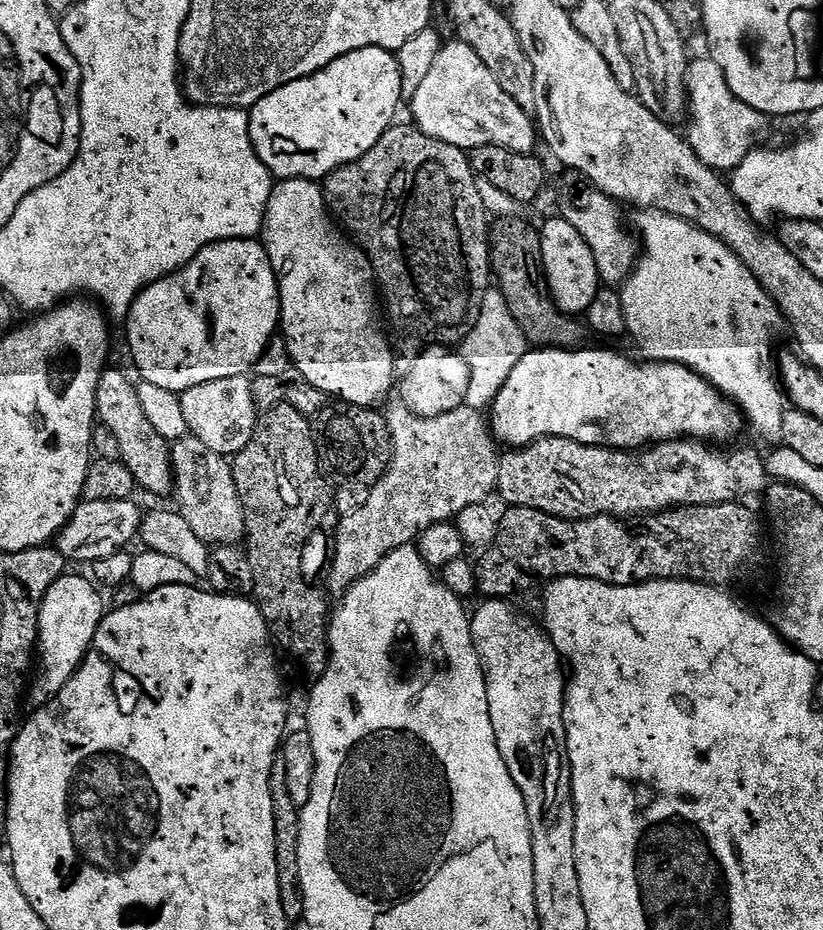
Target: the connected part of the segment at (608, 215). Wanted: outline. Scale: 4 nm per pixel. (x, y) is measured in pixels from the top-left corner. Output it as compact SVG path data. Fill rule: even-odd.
M587 191L569 198L568 205L565 206L564 212L562 212L563 219L568 220L570 226L574 226L574 230L578 230L578 234L582 234L582 238L586 238L586 246L590 246L590 250L594 254L594 262L598 266L601 281L605 285L623 285L638 263L638 257L642 252L641 245L638 243L637 237L630 231L630 228L630 233L628 233L628 228L624 225L619 210L616 209L619 208L617 201L602 191Z

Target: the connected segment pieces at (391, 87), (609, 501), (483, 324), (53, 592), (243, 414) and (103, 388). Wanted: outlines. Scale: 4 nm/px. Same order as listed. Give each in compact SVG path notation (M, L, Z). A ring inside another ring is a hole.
M384 48L354 50L334 62L330 62L321 72L316 72L313 76L307 76L301 80L290 82L270 94L266 94L266 98L258 101L248 112L248 125L250 126L252 145L258 154L258 158L268 168L268 171L272 173L273 177L279 178L280 180L323 181L324 177L328 176L334 170L338 170L342 166L346 166L350 162L362 158L362 154L366 154L375 146L378 138L382 138L382 134L386 134L386 130L393 127L394 121L397 119L397 117L395 118L396 111L400 108L400 96L402 97L403 92L404 87L402 86L402 78L400 77L400 61L393 53L387 52Z
M547 436L522 448L505 451L506 454L500 456L498 496L505 500L505 505L514 508L542 510L564 520L587 520L590 516L635 518L673 508L731 504L748 498L744 496L756 496L760 491L761 495L769 487L768 465L763 455L760 457L752 448L740 448L727 456L712 448L715 447L703 440L681 438L631 452Z
M489 290L482 298L482 310L478 314L478 322L474 330L459 345L458 351L470 370L470 386L464 399L464 404L470 408L481 410L491 409L496 395L502 386L506 386L506 378L518 366L530 345L524 331L514 322L510 310L504 301L504 295L498 290Z
M65 574L46 590L46 598L40 607L38 618L38 668L40 673L36 681L31 681L30 696L32 692L33 705L43 706L52 697L58 695L62 686L70 682L70 678L84 662L84 656L92 648L94 634L98 626L104 621L106 607L101 589L87 575L71 576Z
M247 375L234 378L222 378L218 382L202 382L202 386L194 386L190 390L179 393L182 415L186 418L189 433L201 440L210 450L225 458L234 458L250 442L256 429L258 407L252 389L253 381Z
M105 367L98 382L96 411L99 423L108 428L110 434L114 434L114 438L118 438L119 459L126 466L126 470L134 474L137 485L143 491L145 488L156 496L171 497L174 492L174 469L170 441L162 438L162 434L158 434L154 426L150 426L150 420L142 411L142 402L138 402L137 385L128 381L126 373L112 367Z

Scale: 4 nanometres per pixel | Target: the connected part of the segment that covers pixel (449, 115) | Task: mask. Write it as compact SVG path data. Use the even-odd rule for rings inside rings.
M459 38L453 39L453 44L445 43L441 47L438 58L434 58L434 64L426 73L426 78L422 78L422 82L418 82L418 88L410 93L410 100L412 116L416 119L413 120L415 127L430 138L438 138L465 150L493 144L515 152L537 151L538 128L533 117L522 106L518 106L518 102L514 102L514 98L510 98L510 94L506 94L502 86L498 86L482 58L478 58L478 54L474 54L474 50L470 50L470 46L463 44Z

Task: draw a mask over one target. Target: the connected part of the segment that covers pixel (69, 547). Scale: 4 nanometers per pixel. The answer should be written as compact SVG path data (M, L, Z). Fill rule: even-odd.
M135 499L122 502L90 502L84 500L74 510L66 526L56 537L54 547L64 555L65 561L81 560L84 566L91 565L93 560L110 558L110 554L123 552L128 543L137 539L142 523L142 511Z

